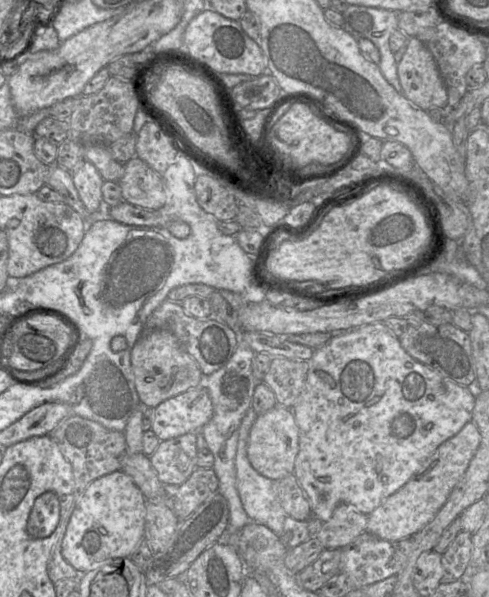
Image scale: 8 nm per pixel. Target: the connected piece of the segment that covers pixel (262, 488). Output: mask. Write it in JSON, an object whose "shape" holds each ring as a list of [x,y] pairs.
{"shape":[[[250,407],[244,415],[239,427],[237,451],[235,456],[236,488],[242,505],[252,522],[267,526],[276,533],[288,548],[295,548],[311,539],[308,522],[298,521],[289,517],[281,506],[276,492],[276,481],[259,474],[250,464],[247,456],[247,446],[250,430],[257,418],[257,414]]]}

